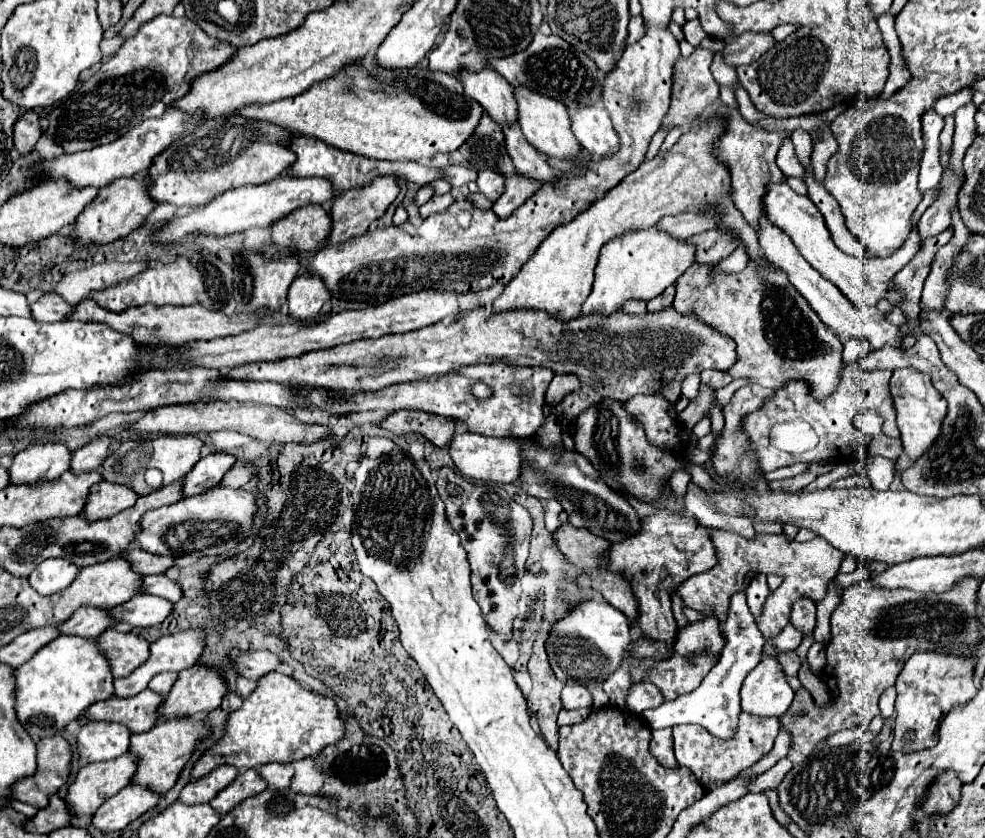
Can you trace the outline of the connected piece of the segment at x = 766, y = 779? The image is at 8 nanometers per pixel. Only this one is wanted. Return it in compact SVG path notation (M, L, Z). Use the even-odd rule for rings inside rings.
M790 759L778 761L772 769L768 769L768 771L762 773L762 775L758 775L758 777L750 783L750 791L752 791L752 789L756 789L756 791L766 791L766 789L778 791L778 785L782 783L784 775L786 775L790 769L792 769Z

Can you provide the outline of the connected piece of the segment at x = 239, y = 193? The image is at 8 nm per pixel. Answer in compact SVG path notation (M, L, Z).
M276 177L268 183L262 185L244 185L238 189L230 189L228 193L222 193L214 201L206 203L200 211L184 215L184 217L174 217L162 231L154 233L154 239L158 243L174 243L182 241L184 237L192 233L204 233L204 235L230 235L230 233L240 233L252 227L270 227L276 219L288 215L290 211L304 207L308 203L326 203L334 199L334 187L328 179L322 177Z

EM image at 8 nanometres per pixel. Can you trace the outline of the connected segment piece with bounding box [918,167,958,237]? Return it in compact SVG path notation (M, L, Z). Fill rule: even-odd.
M948 167L948 171L944 171L942 175L942 191L938 199L920 217L920 223L918 223L920 237L932 237L950 227L950 207L956 201L956 193L958 193L958 181L956 181L956 175Z

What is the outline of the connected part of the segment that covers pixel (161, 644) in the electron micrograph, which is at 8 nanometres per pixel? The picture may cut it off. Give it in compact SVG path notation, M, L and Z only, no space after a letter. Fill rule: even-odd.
M196 627L196 629L186 629L186 631L178 631L174 635L166 635L166 637L160 637L156 643L150 645L150 659L140 665L140 669L136 669L136 673L124 677L124 679L114 679L114 695L118 697L132 697L140 691L144 691L150 683L150 679L162 671L182 671L182 669L190 669L202 655L204 647L206 647L206 631L202 627Z

